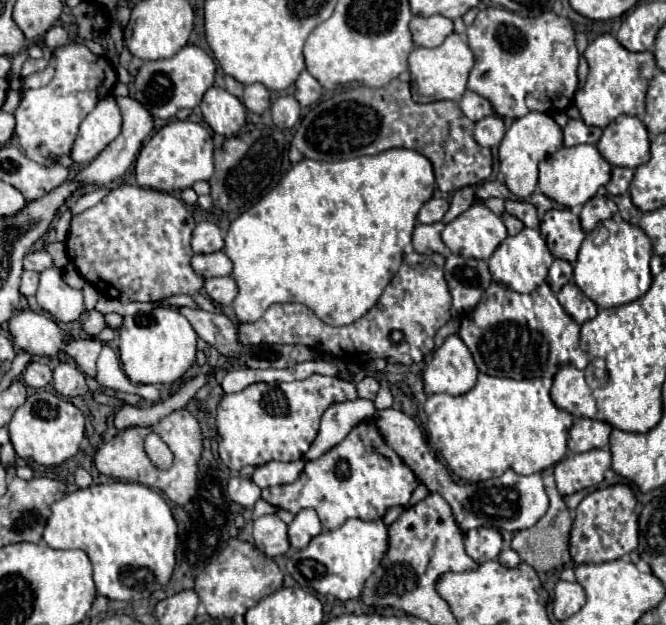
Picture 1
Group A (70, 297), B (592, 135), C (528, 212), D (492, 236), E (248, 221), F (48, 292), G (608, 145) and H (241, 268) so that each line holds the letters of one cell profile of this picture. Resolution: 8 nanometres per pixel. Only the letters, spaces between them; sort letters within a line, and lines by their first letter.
A F
B
C
D
E H
G

